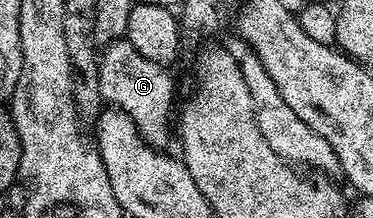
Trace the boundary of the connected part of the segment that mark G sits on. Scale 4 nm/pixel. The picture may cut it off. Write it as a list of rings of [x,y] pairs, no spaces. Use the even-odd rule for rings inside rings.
[[[128,39],[108,42],[99,57],[102,102],[131,115],[141,138],[154,147],[165,147],[169,141],[169,112],[173,109],[173,81],[169,73],[166,66],[151,63],[147,55],[135,51]]]

